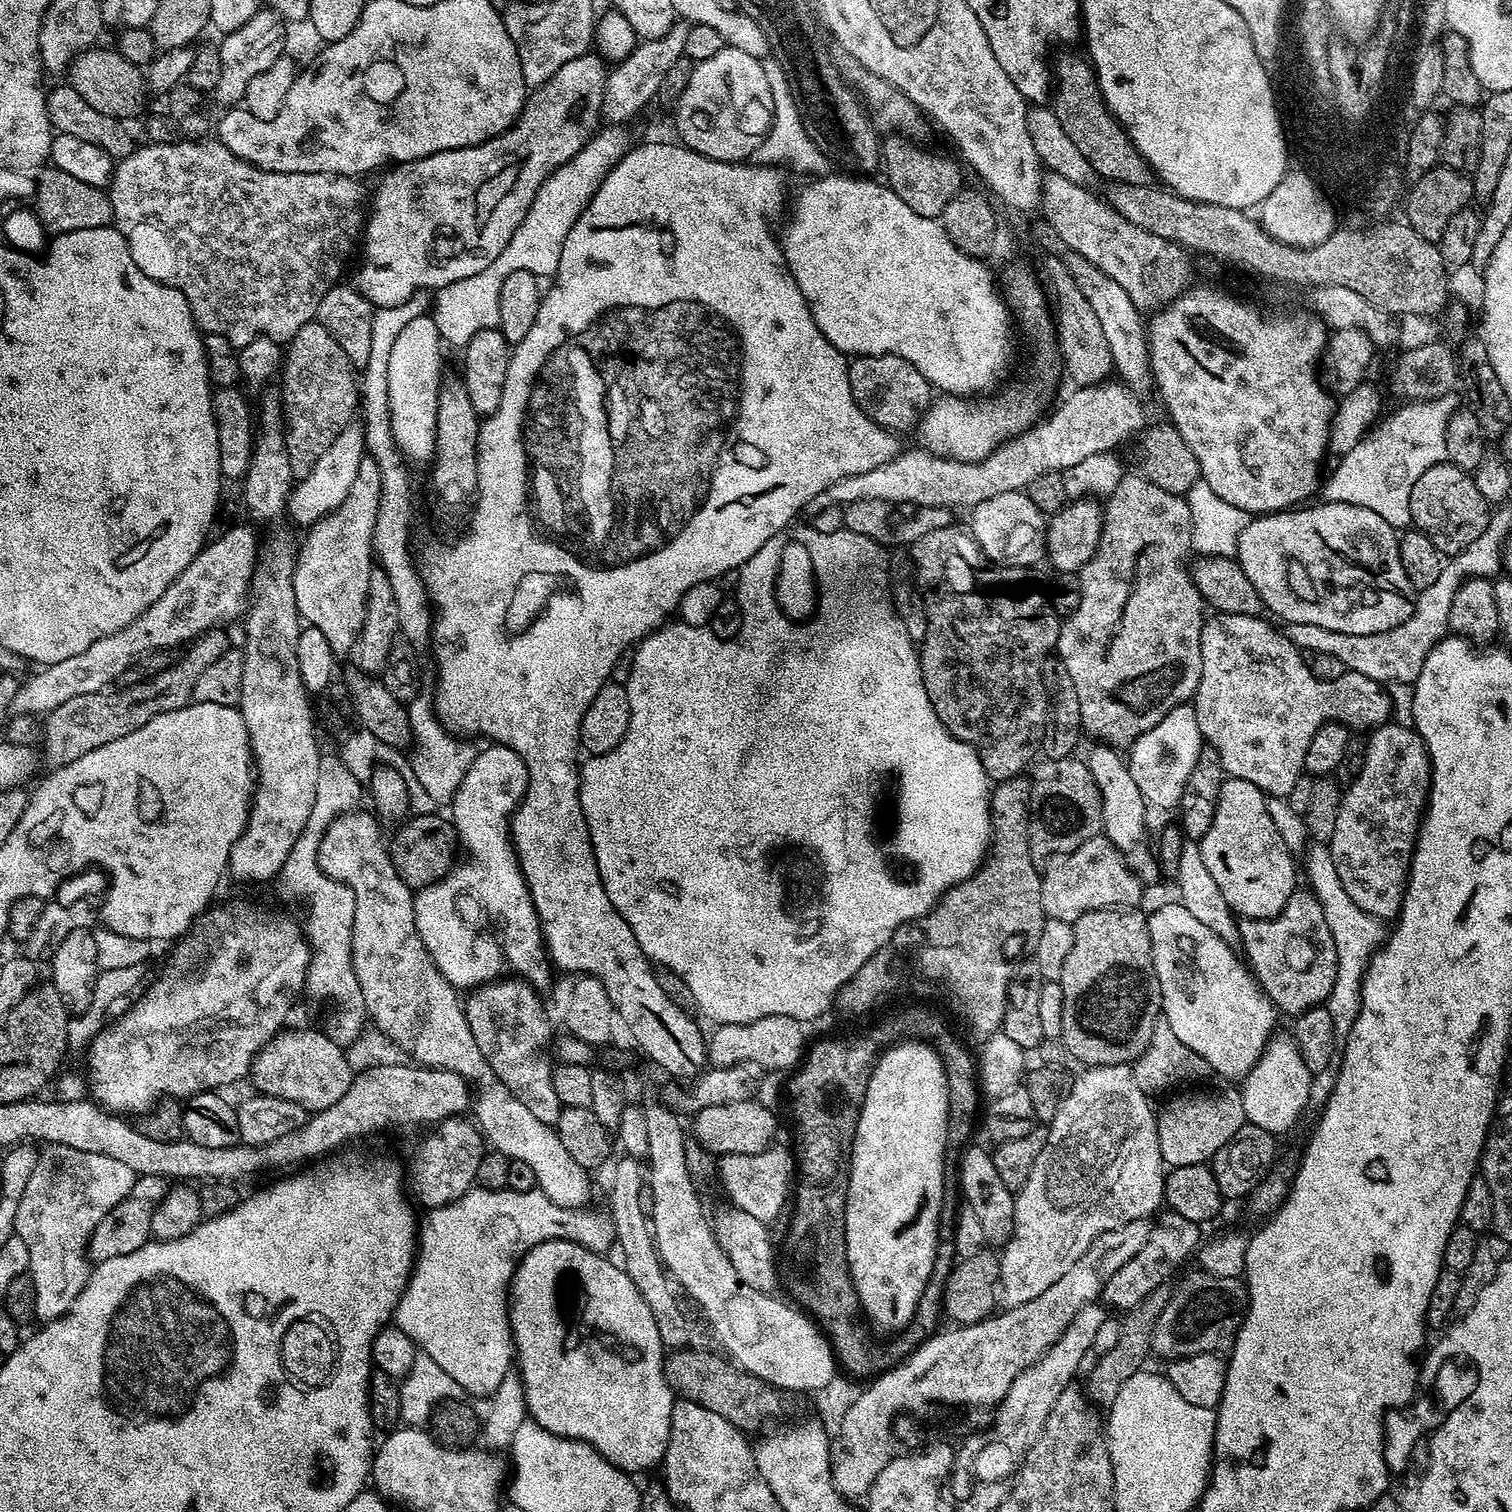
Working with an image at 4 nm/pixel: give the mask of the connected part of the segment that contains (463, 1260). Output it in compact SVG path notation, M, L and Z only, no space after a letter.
M474 1186L462 1198L455 1200L454 1203L447 1204L444 1207L431 1209L426 1215L425 1220L420 1224L418 1232L418 1255L414 1260L412 1269L412 1277L408 1280L408 1285L404 1287L404 1293L400 1295L400 1301L394 1313L394 1324L406 1333L416 1344L417 1349L423 1355L434 1358L434 1362L438 1362L438 1366L442 1366L442 1370L446 1370L446 1374L450 1374L450 1378L454 1378L454 1382L458 1382L458 1386L462 1386L462 1390L469 1397L484 1396L483 1398L491 1398L498 1390L498 1386L502 1383L502 1378L506 1378L506 1374L514 1364L514 1345L512 1342L512 1327L508 1321L509 1301L506 1299L506 1293L509 1291L512 1276L516 1272L516 1266L520 1263L527 1252L534 1246L538 1246L547 1240L566 1240L564 1232L592 1232L592 1236L596 1236L596 1240L608 1240L608 1232L615 1232L615 1226L612 1216L602 1209L590 1210L591 1208L568 1208L558 1206L551 1202L540 1189L532 1189L530 1191L510 1191L508 1189L490 1189Z

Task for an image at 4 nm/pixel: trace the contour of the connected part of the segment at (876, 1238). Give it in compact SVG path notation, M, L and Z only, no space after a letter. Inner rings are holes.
M904 1038L885 1047L868 1079L856 1137L852 1139L843 1238L854 1290L858 1290L863 1315L873 1329L896 1334L907 1328L931 1278L940 1230L944 1169L950 1152L950 1098L943 1060L931 1043L920 1038Z

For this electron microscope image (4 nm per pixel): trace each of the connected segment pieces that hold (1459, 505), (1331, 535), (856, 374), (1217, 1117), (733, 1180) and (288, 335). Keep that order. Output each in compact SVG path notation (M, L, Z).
M1445 462L1430 466L1414 490L1410 490L1410 514L1412 524L1434 544L1445 557L1457 556L1482 530L1486 530L1490 505L1482 498L1481 491L1475 486L1473 473L1464 472L1454 463Z
M1319 502L1313 508L1310 506L1297 506L1291 510L1274 512L1271 514L1260 514L1249 519L1248 525L1242 530L1237 540L1235 559L1240 568L1254 582L1254 590L1264 599L1265 609L1276 616L1281 616L1288 624L1309 624L1310 626L1326 626L1326 630L1335 632L1345 632L1346 634L1378 634L1382 630L1390 630L1406 618L1410 618L1414 603L1414 589L1407 578L1405 570L1402 568L1402 561L1399 558L1399 544L1401 537L1397 529L1386 522L1386 518L1374 514L1374 510L1366 510L1366 506L1350 506L1349 504L1329 504Z
M894 354L858 356L848 365L848 390L865 417L897 434L915 429L934 399L934 389L906 358Z
M1228 1086L1225 1092L1196 1092L1193 1096L1180 1096L1164 1109L1159 1109L1156 1118L1158 1146L1169 1169L1178 1166L1208 1164L1242 1130L1246 1122L1246 1109L1242 1107L1240 1088Z
M769 1146L758 1154L730 1154L720 1156L720 1180L724 1183L724 1192L729 1196L731 1207L739 1208L751 1218L758 1219L764 1225L780 1216L780 1211L790 1200L790 1189L794 1184L794 1156L784 1148Z
M179 138L172 144L153 144L151 142L144 142L144 145L133 147L130 155L123 157L113 167L112 183L108 185L106 191L110 202L112 203L112 219L114 227L128 239L130 246L130 254L134 258L134 262L138 262L138 270L142 270L142 274L146 274L146 278L154 278L158 282L162 282L166 286L170 286L174 290L178 290L182 294L186 294L186 302L190 302L190 310L194 314L194 322L201 333L210 335L221 335L223 338L229 340L233 347L238 350L242 346L246 346L250 342L254 342L254 338L259 336L269 336L272 340L279 340L287 342L292 339L294 334L298 334L298 330L302 330L302 326L313 323L316 319L316 311L318 304L321 302L323 295L328 292L331 286L335 285L341 278L340 271L344 268L344 263L348 260L348 255L352 252L352 247L357 247L358 237L362 232L362 225L366 220L366 192L364 196L364 188L360 185L361 181L355 176L343 176L342 174L322 174L321 172L267 172L261 168L256 168L250 162L246 162L242 158L238 158L230 150L226 150L226 146L221 144L216 138L201 138L198 140L189 140L187 138Z

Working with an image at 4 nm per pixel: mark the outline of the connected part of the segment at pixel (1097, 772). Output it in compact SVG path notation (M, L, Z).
M1096 744L1086 763L1095 784L1099 788L1099 794L1103 802L1103 835L1116 849L1125 855L1128 867L1141 879L1143 883L1154 882L1160 878L1159 865L1155 861L1153 851L1144 842L1144 816L1147 807L1141 796L1141 791L1135 785L1131 777L1127 761L1121 753L1111 745Z

